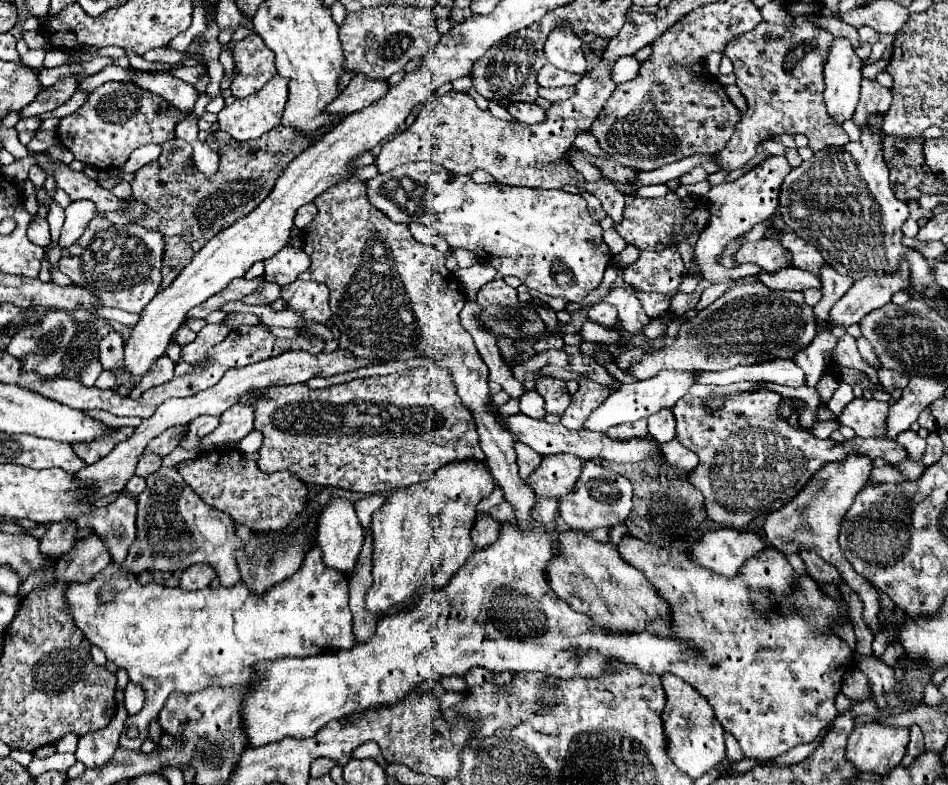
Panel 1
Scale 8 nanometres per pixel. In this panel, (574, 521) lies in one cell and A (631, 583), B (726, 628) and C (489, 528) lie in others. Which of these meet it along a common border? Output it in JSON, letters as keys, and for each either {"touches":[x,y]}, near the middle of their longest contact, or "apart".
{"A":{"touches":[576,529]},"B":{"touches":[558,508]},"C":"apart"}

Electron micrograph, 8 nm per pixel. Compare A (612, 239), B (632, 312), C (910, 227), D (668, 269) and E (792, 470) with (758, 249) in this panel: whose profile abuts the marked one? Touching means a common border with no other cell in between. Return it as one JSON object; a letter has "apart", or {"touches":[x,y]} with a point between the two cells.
{"A":"apart","B":"apart","C":"apart","D":"apart","E":"apart"}

